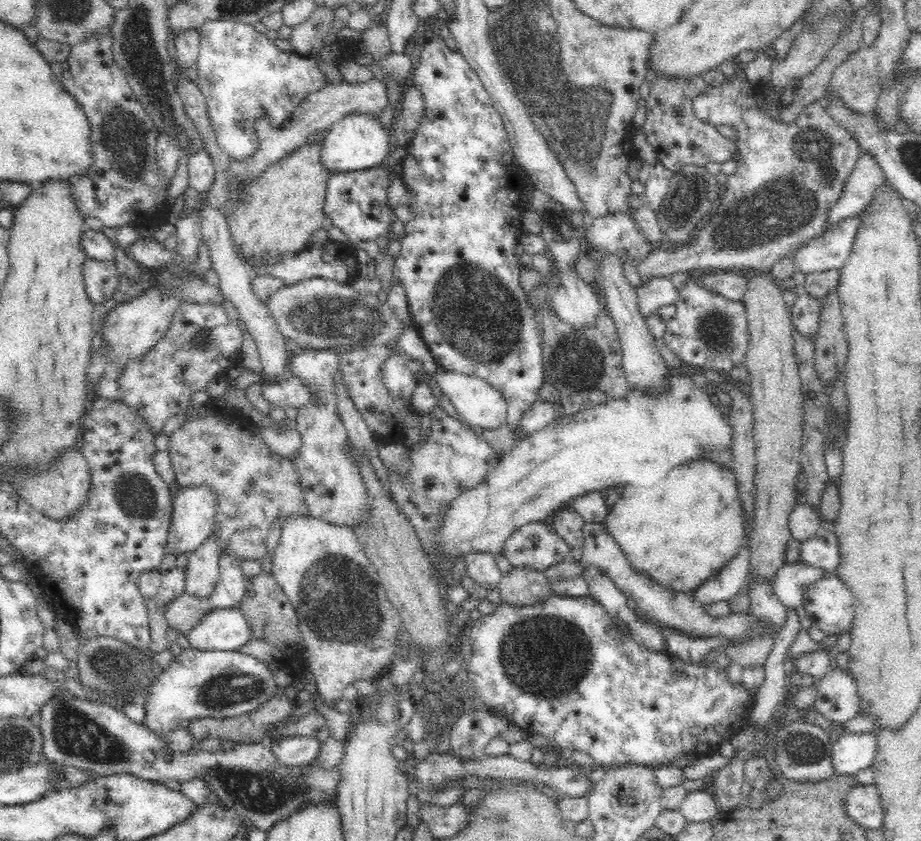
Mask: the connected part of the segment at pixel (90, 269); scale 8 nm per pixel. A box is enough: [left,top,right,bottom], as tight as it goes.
[84,258,123,304]

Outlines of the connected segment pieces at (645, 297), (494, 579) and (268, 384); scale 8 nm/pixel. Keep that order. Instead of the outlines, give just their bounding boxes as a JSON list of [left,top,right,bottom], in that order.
[[636,275,678,318],[464,551,504,597],[262,377,312,409]]

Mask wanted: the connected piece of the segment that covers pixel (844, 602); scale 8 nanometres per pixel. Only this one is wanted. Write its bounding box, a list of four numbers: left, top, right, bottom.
[801,573,854,637]

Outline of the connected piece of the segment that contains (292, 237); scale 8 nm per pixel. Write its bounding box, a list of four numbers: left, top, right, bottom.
[227,140,331,267]

